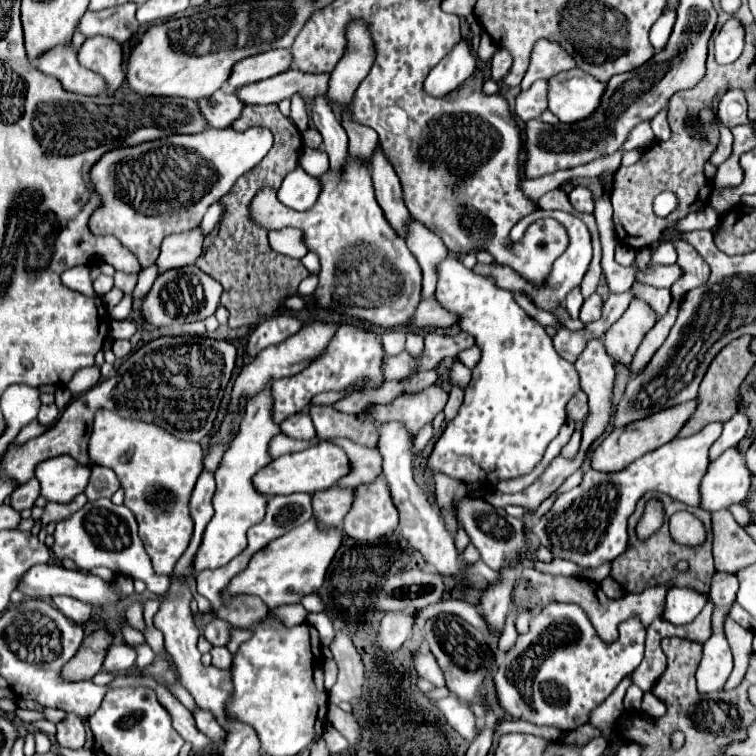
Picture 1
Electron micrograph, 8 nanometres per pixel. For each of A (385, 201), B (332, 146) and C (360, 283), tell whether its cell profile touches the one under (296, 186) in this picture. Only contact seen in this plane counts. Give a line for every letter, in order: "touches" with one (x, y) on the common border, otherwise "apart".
A: apart
B: apart
C: touches (296, 209)

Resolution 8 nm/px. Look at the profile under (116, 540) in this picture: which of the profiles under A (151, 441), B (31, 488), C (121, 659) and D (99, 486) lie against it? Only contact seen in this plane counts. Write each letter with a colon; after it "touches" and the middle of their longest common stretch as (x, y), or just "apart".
A: touches (142, 542)
B: apart
C: apart
D: touches (98, 497)

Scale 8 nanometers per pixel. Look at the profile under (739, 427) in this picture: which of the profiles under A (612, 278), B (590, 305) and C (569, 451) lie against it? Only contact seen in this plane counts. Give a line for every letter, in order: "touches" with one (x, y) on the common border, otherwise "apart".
A: apart
B: apart
C: apart

